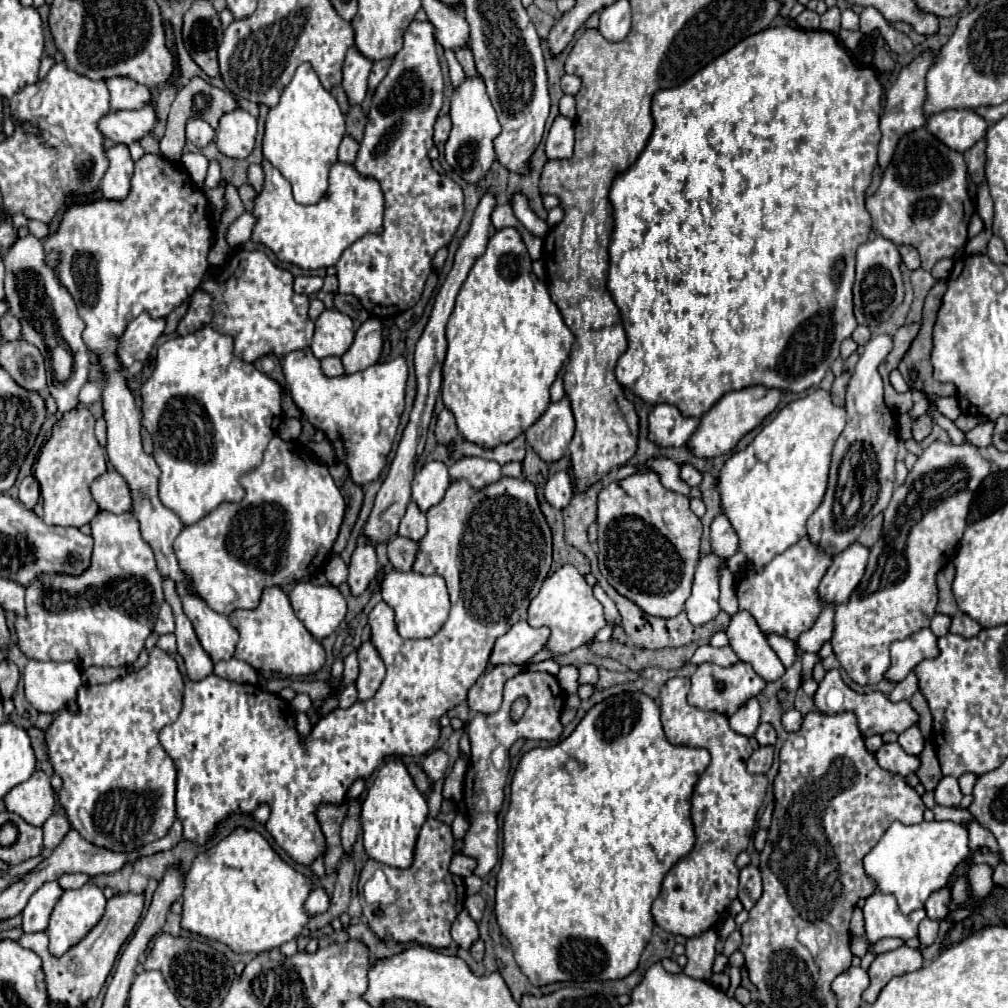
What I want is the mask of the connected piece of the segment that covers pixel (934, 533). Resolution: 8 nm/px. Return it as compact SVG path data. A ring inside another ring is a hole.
M932 442L922 456L918 456L914 468L908 472L908 478L902 486L896 486L890 506L884 510L884 524L878 542L870 548L870 558L866 564L866 572L850 596L846 604L836 608L834 618L834 634L832 646L838 662L848 672L848 676L858 684L878 684L884 678L884 672L890 666L890 644L894 640L904 640L910 634L928 628L930 620L936 614L938 590L936 590L936 574L942 566L946 566L956 552L956 546L964 534L966 518L970 510L970 502L974 498L974 490L978 490L980 482L988 476L990 462L986 456L970 446L968 442L954 446L944 442Z

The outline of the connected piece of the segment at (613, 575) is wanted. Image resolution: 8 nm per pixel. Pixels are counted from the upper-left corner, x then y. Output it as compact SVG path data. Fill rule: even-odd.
M644 472L644 474L632 474L624 480L616 480L616 482L610 482L600 494L598 494L598 566L600 566L600 572L602 576L626 598L630 598L632 602L636 602L646 614L652 614L652 616L662 616L662 618L670 618L670 616L676 616L678 612L684 610L684 602L686 598L690 596L690 586L692 586L692 576L694 576L694 568L698 564L698 558L700 558L700 536L702 536L702 522L700 518L690 510L690 504L688 504L688 498L682 496L682 494L676 494L672 490L666 490L658 476L654 472Z

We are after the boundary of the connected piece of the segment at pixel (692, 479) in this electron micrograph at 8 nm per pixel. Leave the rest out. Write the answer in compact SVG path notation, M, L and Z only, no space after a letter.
M680 464L680 478L688 484L688 486L698 486L702 482L700 472L692 466L692 464Z

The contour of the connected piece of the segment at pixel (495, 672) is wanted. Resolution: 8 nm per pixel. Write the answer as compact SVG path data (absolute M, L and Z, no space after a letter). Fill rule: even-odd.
M500 664L494 666L490 672L480 676L476 684L468 690L468 706L472 712L480 714L494 714L500 704L502 704L502 688L506 680L512 676L524 672L526 666L516 666L516 664Z

